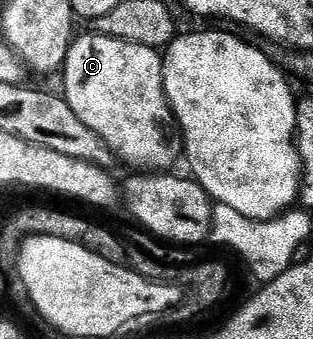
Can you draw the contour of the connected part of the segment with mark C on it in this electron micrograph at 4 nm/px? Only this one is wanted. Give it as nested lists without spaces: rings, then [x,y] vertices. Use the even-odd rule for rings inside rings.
[[[92,33],[74,38],[69,46],[65,58],[63,74],[65,74],[65,91],[63,98],[65,104],[73,110],[75,117],[87,125],[101,139],[104,135],[113,135],[113,143],[121,147],[121,154],[117,159],[122,164],[136,169],[141,173],[157,173],[161,167],[169,167],[172,163],[182,162],[183,136],[177,125],[177,118],[169,106],[169,99],[165,95],[165,68],[160,54],[152,47],[131,45],[122,39],[107,37],[100,33]],[[137,139],[145,139],[141,147],[137,147]]]

